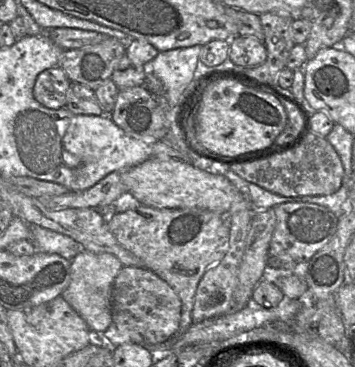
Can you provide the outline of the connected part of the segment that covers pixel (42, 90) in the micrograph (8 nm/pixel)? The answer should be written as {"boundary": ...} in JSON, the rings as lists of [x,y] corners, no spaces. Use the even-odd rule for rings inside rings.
{"boundary":[[[59,66],[41,72],[33,88],[34,98],[44,107],[58,110],[65,108],[71,81]]]}

